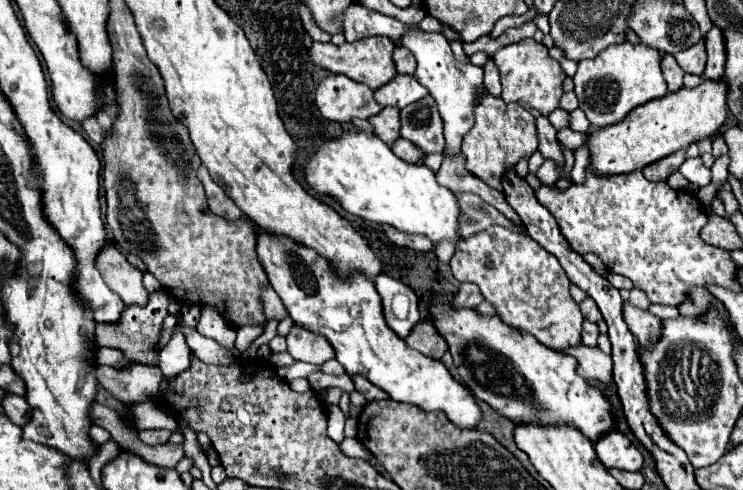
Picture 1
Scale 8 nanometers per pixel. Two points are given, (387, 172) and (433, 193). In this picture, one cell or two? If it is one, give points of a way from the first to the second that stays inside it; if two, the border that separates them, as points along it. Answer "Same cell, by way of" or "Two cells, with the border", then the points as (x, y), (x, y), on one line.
Same cell, by way of (410, 185)

